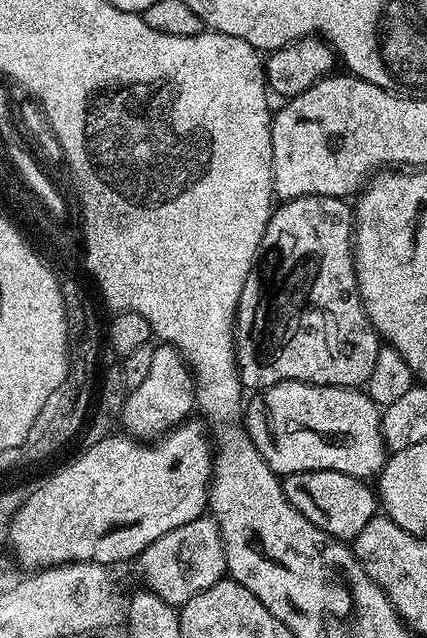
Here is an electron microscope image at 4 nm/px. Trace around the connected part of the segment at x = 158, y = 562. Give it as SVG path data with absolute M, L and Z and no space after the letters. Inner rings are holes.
M204 517L181 525L165 537L157 537L138 556L137 563L143 566L146 590L172 605L182 605L189 597L197 597L209 585L217 585L227 575L227 557L223 548L223 538L214 518Z

